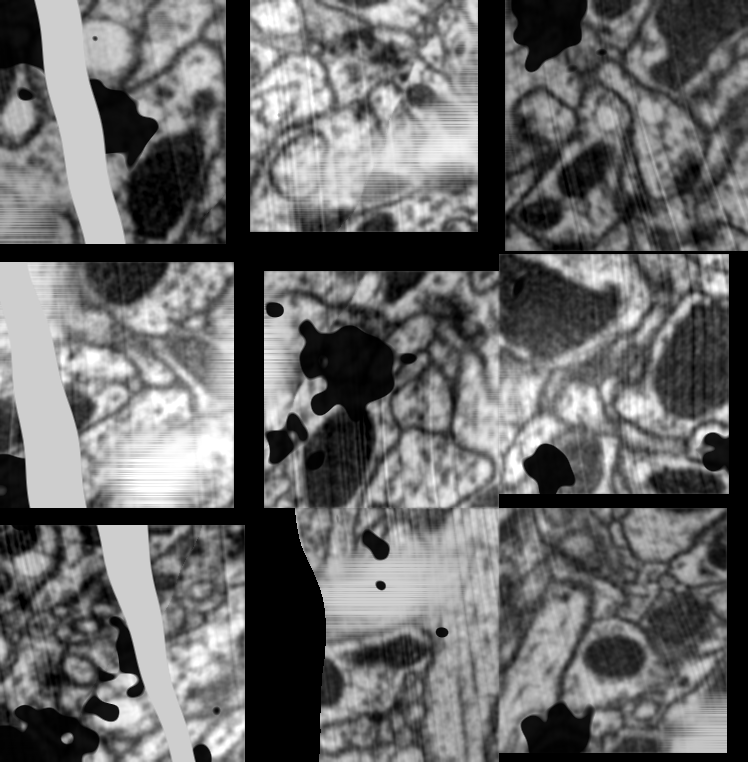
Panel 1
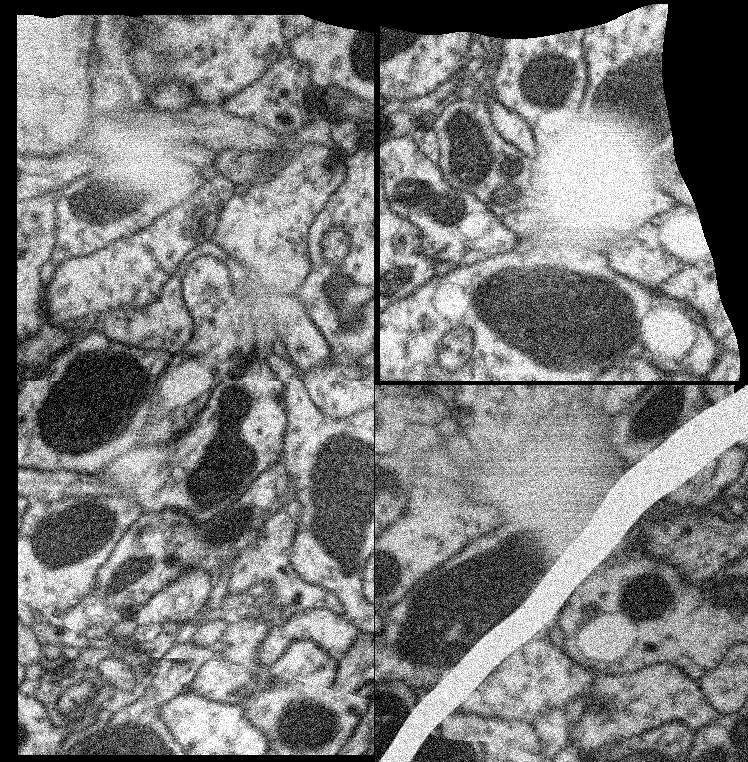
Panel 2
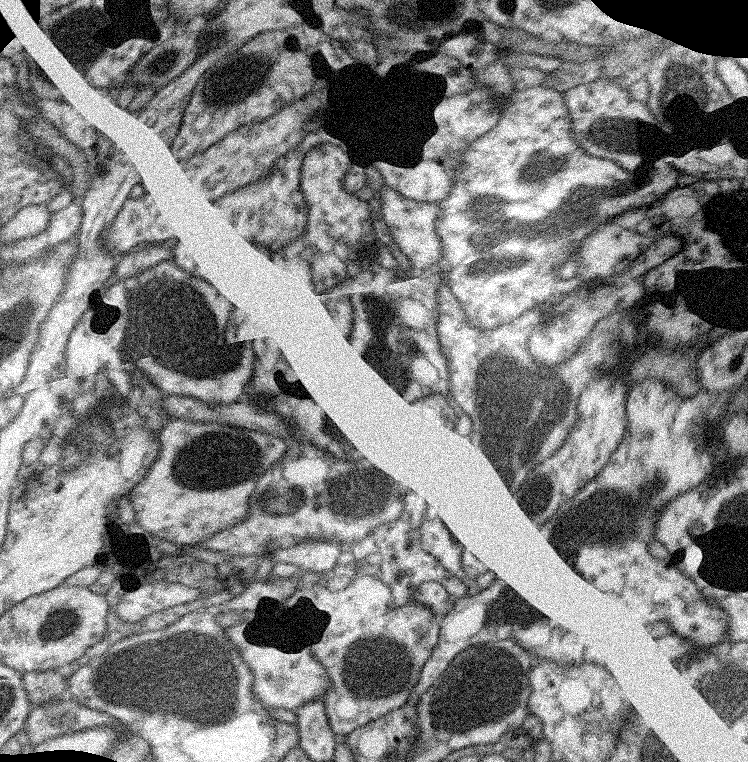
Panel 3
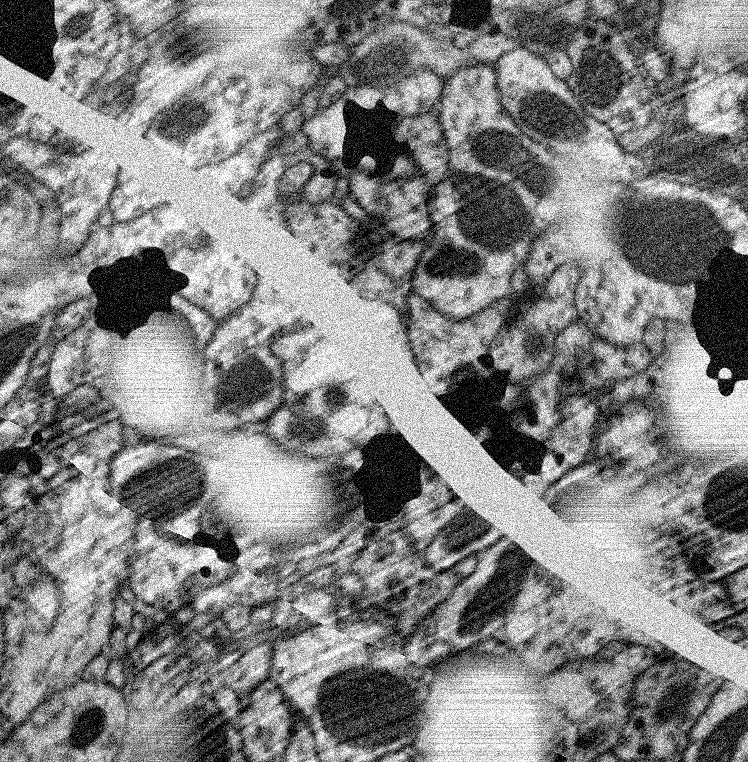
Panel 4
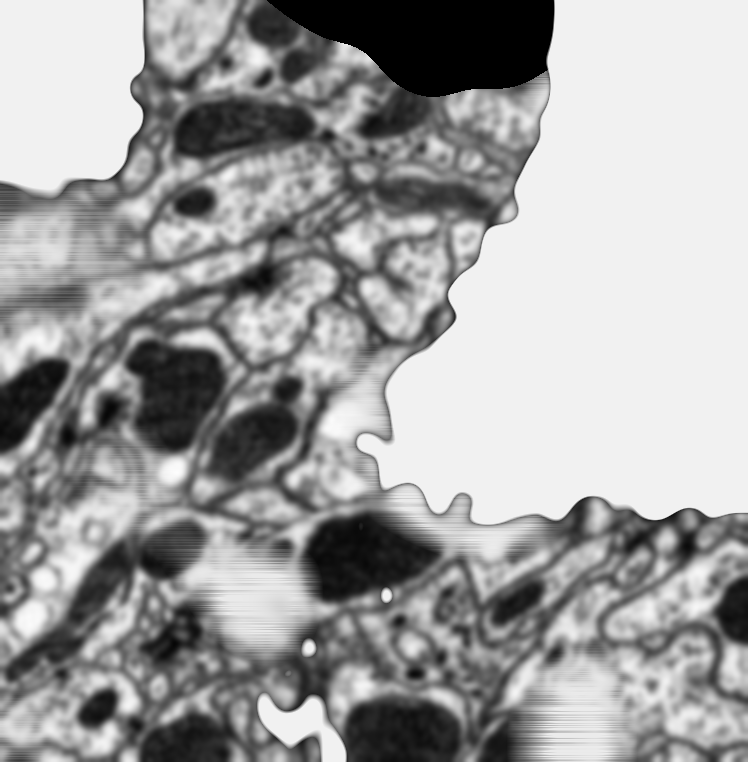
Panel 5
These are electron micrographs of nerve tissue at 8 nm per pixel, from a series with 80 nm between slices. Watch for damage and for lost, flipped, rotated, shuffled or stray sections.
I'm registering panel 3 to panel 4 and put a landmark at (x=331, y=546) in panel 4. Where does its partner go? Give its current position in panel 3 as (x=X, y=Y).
(x=375, y=541)

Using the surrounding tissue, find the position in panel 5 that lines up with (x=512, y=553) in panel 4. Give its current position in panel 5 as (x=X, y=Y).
(x=565, y=624)

